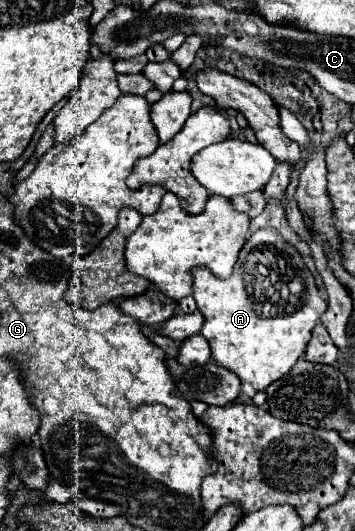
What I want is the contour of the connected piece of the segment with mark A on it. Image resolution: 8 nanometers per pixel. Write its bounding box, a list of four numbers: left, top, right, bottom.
[191,228,327,390]

